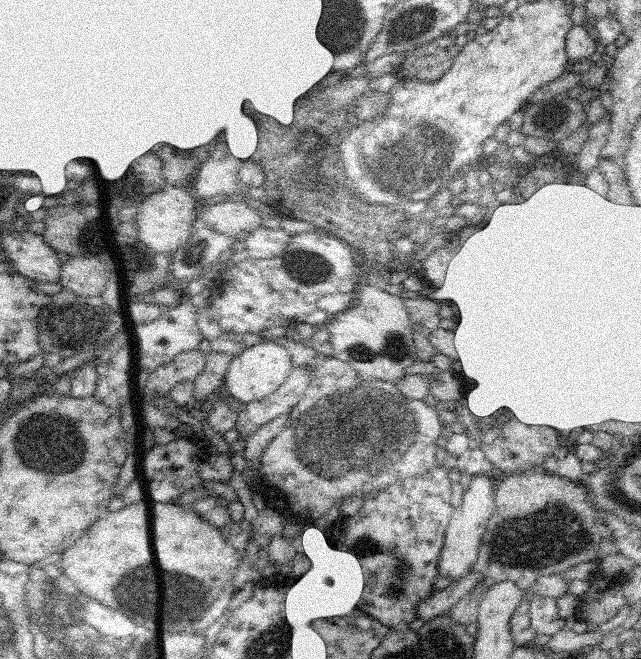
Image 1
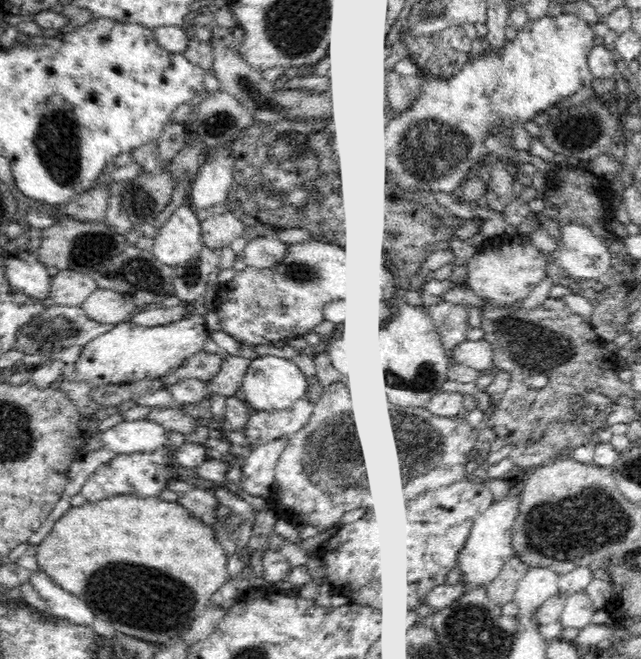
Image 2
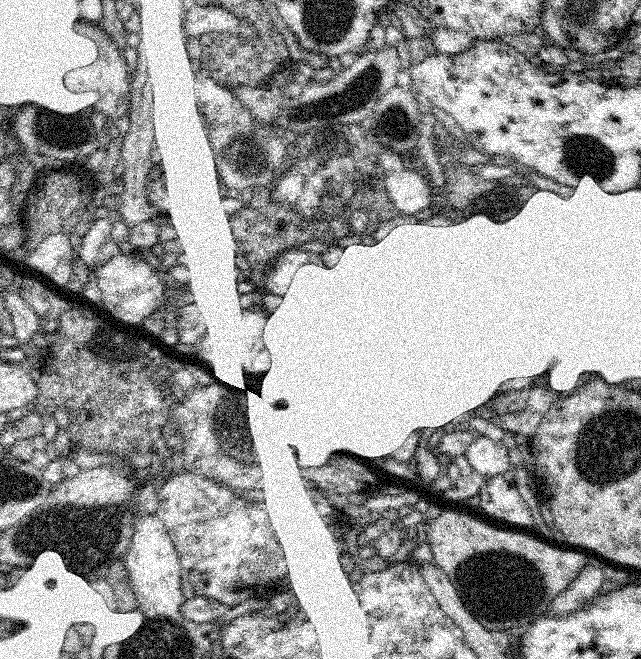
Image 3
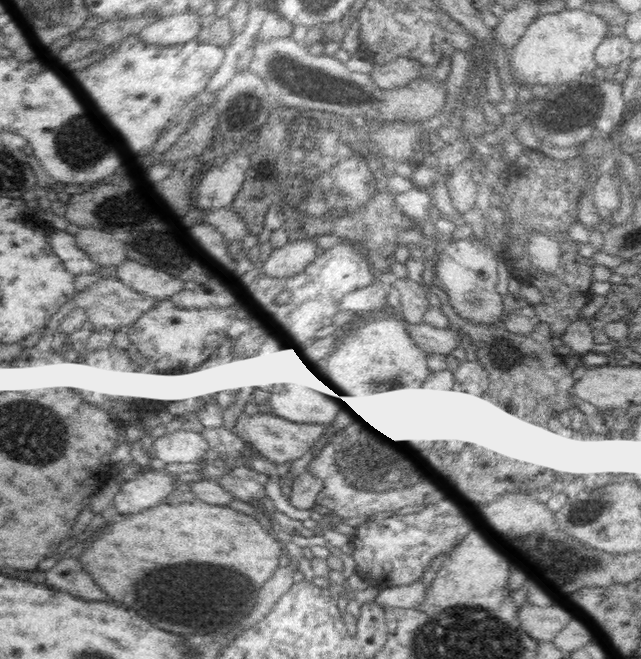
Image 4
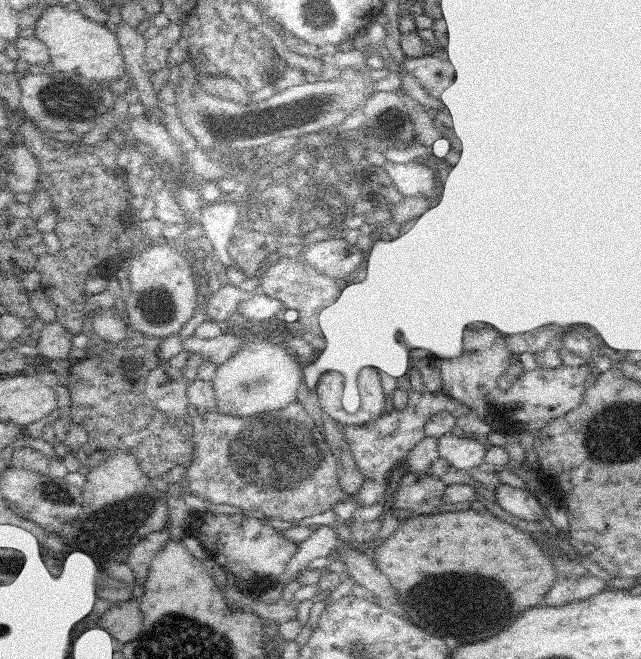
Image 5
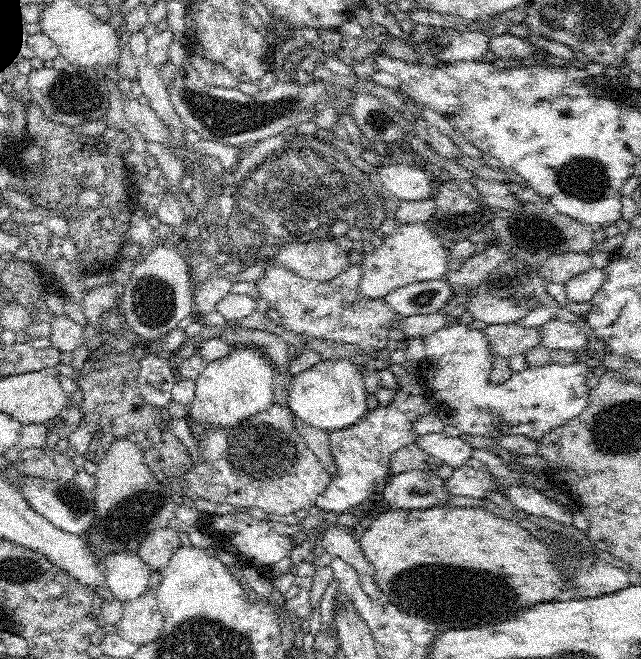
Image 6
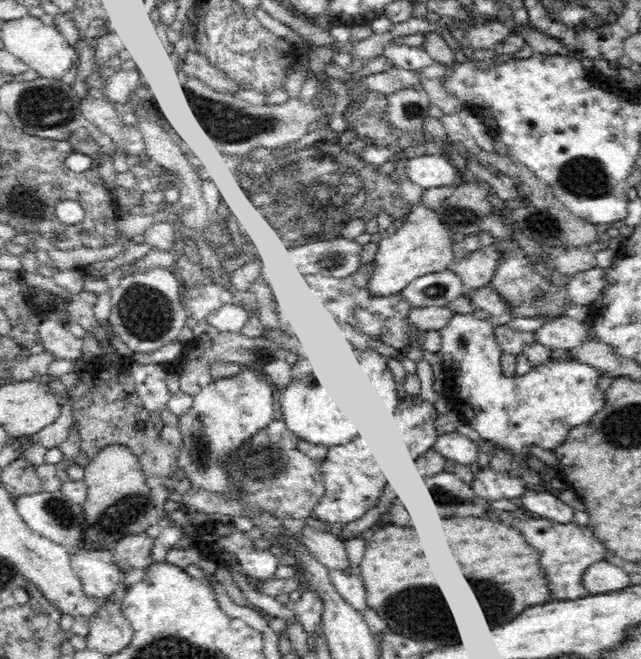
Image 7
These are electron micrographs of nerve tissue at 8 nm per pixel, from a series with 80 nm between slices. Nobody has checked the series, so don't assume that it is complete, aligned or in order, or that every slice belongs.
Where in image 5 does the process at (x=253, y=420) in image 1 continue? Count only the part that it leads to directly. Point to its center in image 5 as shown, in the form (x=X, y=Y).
(x=381, y=446)

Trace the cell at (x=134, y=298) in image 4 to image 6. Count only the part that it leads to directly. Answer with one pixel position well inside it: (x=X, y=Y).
(x=507, y=339)

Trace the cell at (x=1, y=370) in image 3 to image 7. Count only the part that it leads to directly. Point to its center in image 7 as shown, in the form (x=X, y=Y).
(x=24, y=408)

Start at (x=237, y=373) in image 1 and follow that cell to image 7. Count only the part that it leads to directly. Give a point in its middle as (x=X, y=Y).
(x=324, y=408)

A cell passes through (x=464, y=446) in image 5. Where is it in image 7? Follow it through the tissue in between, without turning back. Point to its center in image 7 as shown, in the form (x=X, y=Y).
(x=455, y=446)

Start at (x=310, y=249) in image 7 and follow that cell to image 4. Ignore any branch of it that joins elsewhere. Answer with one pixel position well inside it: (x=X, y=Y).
(x=291, y=259)

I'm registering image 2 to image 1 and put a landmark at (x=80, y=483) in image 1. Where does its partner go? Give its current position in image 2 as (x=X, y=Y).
(x=35, y=471)

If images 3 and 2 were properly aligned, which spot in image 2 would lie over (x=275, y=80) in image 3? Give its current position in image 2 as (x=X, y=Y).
(x=407, y=68)

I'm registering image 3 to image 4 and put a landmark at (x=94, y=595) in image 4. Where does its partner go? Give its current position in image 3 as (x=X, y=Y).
(x=567, y=599)

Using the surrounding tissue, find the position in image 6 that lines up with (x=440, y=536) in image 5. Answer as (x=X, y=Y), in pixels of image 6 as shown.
(x=431, y=525)

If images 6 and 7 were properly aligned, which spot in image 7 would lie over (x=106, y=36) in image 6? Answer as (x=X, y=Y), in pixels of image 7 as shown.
(x=78, y=51)

